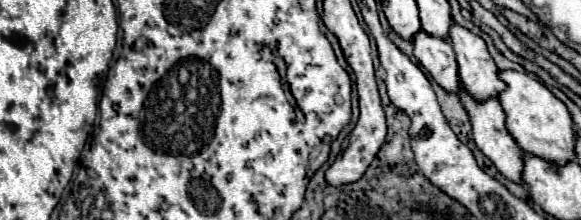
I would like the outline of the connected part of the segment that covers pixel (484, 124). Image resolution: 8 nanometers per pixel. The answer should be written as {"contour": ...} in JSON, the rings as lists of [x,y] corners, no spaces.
{"contour":[[[464,89],[460,91],[460,99],[464,109],[470,115],[472,121],[472,135],[476,141],[476,147],[496,165],[496,169],[510,181],[514,183],[522,183],[522,171],[524,171],[524,149],[520,149],[520,145],[516,145],[516,141],[512,141],[512,135],[508,133],[508,127],[504,125],[504,109],[500,109],[500,103],[496,99],[488,99],[484,103],[474,101]]]}

